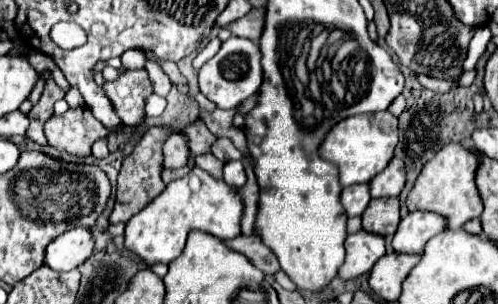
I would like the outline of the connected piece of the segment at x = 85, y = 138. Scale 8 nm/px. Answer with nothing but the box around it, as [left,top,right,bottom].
[44,107,114,157]

